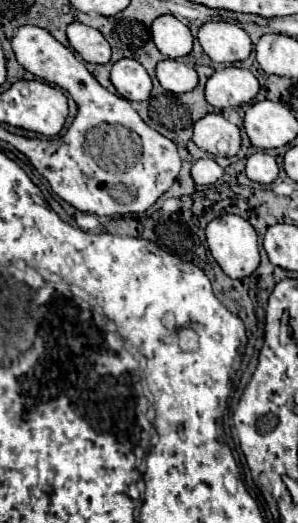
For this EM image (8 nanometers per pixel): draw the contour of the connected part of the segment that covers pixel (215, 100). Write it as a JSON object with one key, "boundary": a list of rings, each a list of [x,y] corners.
{"boundary":[[[224,67],[208,77],[204,95],[210,105],[224,109],[224,107],[238,107],[242,103],[252,101],[258,89],[260,85],[248,69]]]}

